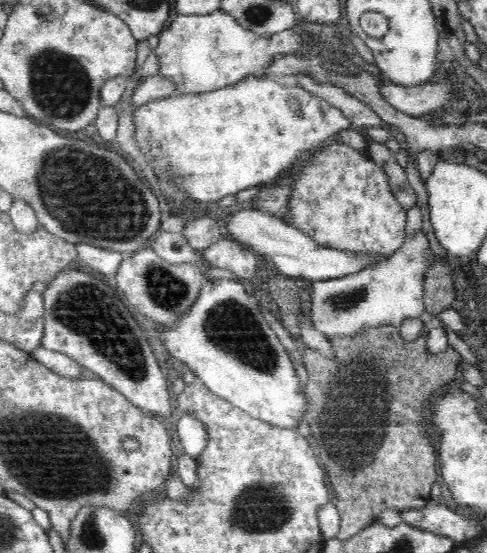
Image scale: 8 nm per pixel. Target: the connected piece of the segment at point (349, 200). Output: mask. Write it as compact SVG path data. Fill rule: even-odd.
M340 143L324 146L324 151L318 151L308 159L306 169L302 169L302 177L298 181L294 177L287 203L286 224L304 233L320 248L354 254L355 257L377 257L384 261L394 256L408 237L405 233L407 209L402 208L392 195L381 164L370 158L366 149L354 149Z

